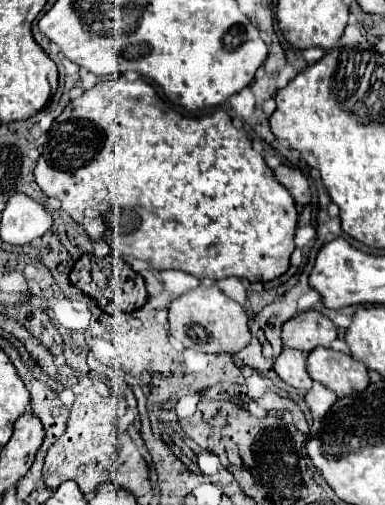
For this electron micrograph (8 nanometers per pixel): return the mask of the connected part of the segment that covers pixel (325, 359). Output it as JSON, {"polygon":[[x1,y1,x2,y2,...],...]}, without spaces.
{"polygon":[[315,348,309,352,307,372,313,380,333,390,339,398,357,394,369,386,365,364,331,348]]}

